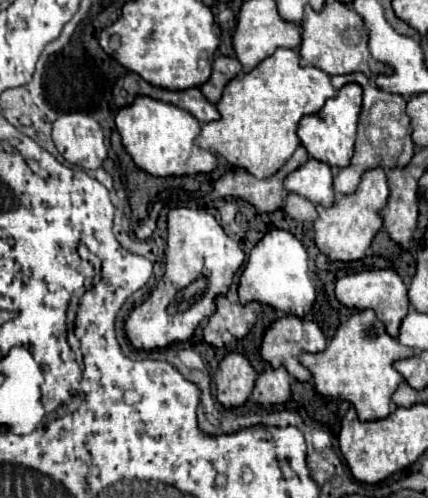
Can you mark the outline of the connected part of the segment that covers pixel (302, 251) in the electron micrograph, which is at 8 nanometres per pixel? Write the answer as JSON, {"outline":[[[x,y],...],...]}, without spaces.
{"outline":[[[271,229],[265,237],[253,247],[247,265],[239,277],[239,301],[265,303],[285,315],[307,315],[315,301],[315,285],[309,279],[307,267],[307,249],[305,245],[289,231]]]}

